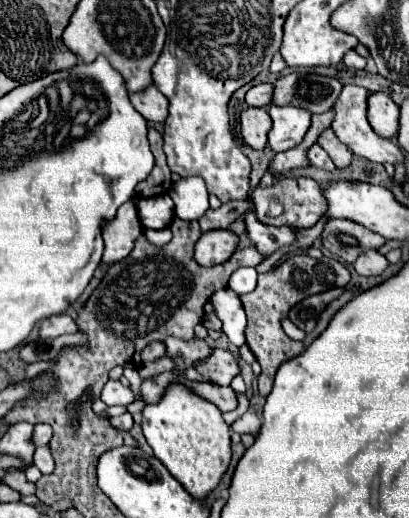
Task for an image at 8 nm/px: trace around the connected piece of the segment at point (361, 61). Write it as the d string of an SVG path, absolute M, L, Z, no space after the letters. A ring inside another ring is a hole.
M349 50L343 58L343 64L349 66L349 68L359 68L361 70L361 68L365 68L365 58L359 56L355 50Z

